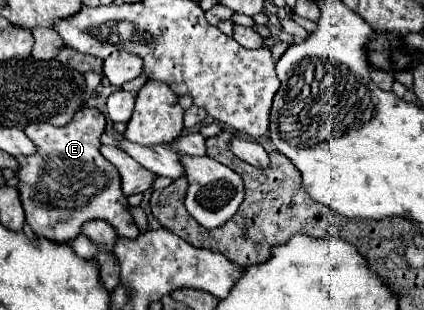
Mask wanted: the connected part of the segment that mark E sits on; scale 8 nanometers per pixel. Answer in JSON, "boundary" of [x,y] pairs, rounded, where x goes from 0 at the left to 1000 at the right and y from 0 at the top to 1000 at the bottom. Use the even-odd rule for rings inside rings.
{"boundary":[[[196,345],[153,410],[116,397],[73,397],[59,410],[64,442],[87,468],[87,500],[40,506],[50,552],[45,629],[64,694],[64,726],[106,771],[153,784],[186,758],[186,732],[205,713],[252,713],[281,765],[323,771],[333,758],[314,700],[300,681],[285,577],[267,526],[233,487],[233,442],[248,416],[248,377],[229,352]],[[139,603],[139,610],[130,610]]]}

